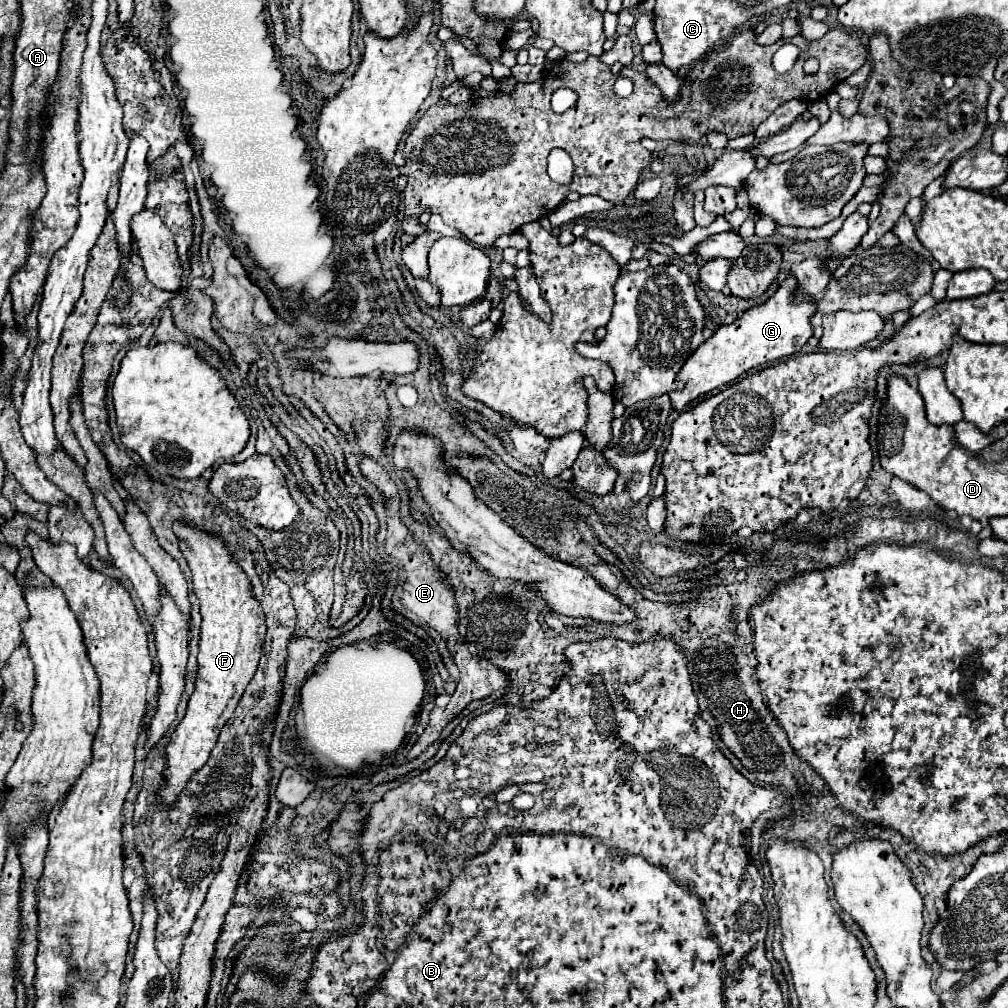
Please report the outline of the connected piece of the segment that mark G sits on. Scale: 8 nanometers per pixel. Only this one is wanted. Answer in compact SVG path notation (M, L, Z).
M787 276L777 292L767 298L763 304L757 304L745 310L735 322L721 326L709 340L705 340L683 364L677 372L677 378L685 384L681 390L671 392L671 408L683 410L689 402L697 400L699 396L733 382L743 372L787 358L801 352L801 346L813 336L813 328L809 324L811 316L815 314L815 302L797 302L791 300L791 290L795 288L795 278Z

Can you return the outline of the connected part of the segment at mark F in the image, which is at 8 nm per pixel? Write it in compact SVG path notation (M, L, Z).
M175 524L175 534L181 538L181 550L183 550L183 556L191 568L191 574L193 574L193 592L199 598L203 622L201 622L201 640L199 640L199 654L197 654L199 670L197 670L197 680L195 680L195 692L189 698L185 718L175 728L171 742L165 748L165 752L167 752L167 770L165 770L167 786L161 790L161 800L167 804L175 802L177 794L189 782L191 774L197 772L207 762L223 724L233 714L239 698L243 696L245 686L249 684L249 680L251 680L251 676L259 664L261 644L265 640L265 630L267 630L265 628L265 614L263 614L259 602L253 598L249 578L231 560L231 554L225 548L223 540L209 536L205 532L199 532L195 528L189 528L187 524Z

